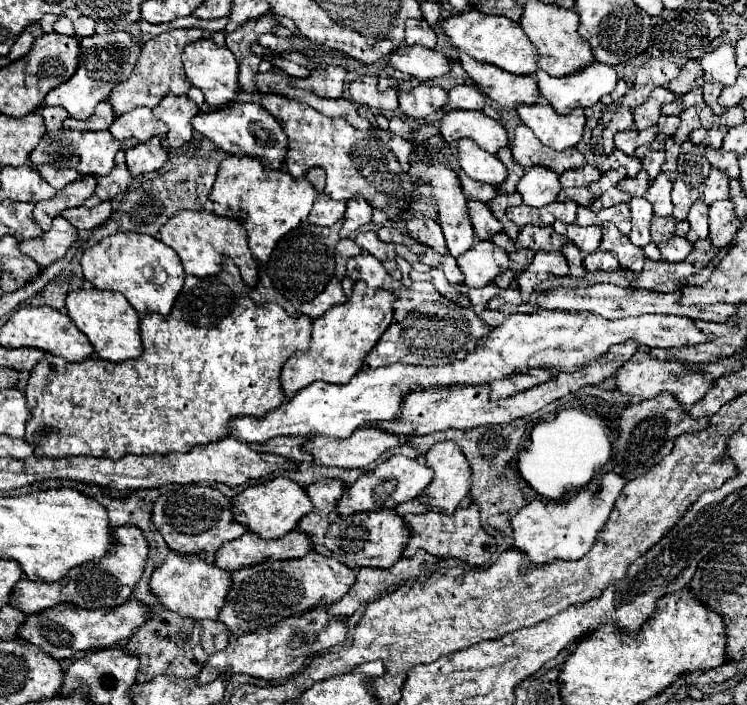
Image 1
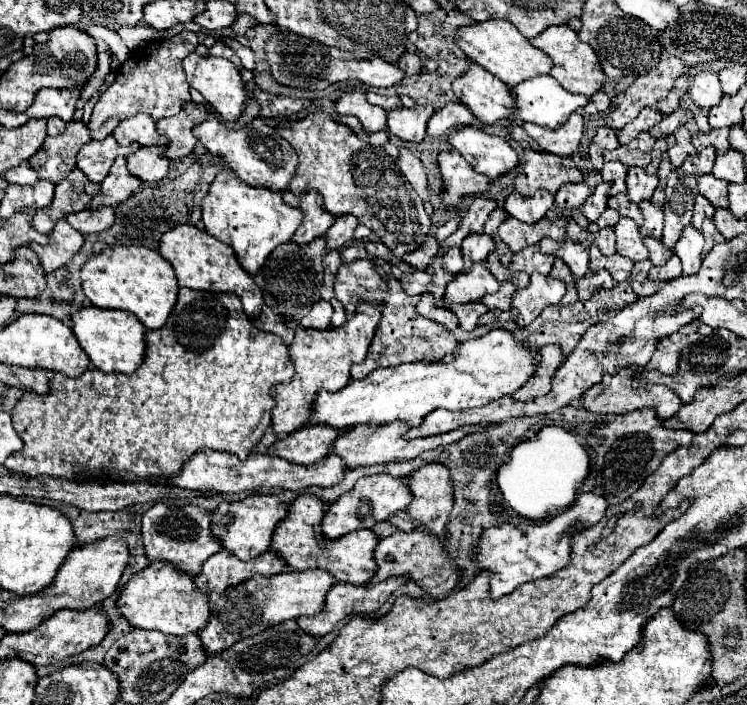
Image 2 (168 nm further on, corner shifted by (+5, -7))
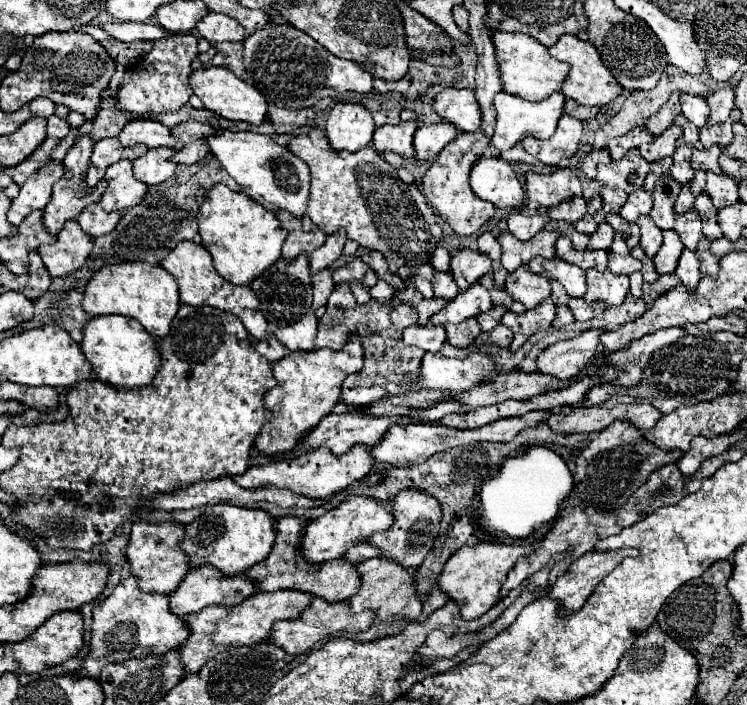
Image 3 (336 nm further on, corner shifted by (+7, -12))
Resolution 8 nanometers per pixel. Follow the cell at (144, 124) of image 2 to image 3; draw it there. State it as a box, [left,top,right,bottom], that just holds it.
[118,120,176,148]

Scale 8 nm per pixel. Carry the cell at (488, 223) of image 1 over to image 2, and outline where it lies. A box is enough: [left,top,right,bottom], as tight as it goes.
[460,233,494,269]

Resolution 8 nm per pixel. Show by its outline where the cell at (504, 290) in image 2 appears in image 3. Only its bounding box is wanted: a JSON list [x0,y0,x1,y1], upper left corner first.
[478,306,506,332]

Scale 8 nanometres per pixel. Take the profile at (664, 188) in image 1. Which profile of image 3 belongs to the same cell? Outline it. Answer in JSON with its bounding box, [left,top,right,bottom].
[636,216,662,258]

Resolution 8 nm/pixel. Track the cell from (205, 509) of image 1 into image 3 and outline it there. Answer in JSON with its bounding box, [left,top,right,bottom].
[126,522,190,594]

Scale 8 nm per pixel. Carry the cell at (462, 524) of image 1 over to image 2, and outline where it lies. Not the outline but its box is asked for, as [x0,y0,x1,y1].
[370,527,458,599]

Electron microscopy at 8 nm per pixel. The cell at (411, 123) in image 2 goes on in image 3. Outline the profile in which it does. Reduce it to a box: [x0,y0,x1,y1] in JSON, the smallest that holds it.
[374,120,418,158]

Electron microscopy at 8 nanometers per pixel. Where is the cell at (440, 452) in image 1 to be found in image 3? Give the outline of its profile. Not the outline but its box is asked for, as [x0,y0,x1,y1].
[368,488,442,570]

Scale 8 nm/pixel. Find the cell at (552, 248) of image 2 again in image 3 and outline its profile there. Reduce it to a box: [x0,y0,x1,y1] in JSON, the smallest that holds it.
[528,256,586,296]

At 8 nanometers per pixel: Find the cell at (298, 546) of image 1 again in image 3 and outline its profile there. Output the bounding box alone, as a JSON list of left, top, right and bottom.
[170,564,256,616]

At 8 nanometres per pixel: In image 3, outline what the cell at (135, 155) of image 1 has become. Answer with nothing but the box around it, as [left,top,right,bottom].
[132,148,176,186]

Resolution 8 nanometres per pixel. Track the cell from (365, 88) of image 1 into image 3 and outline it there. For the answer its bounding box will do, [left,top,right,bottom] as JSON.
[326,102,376,152]

